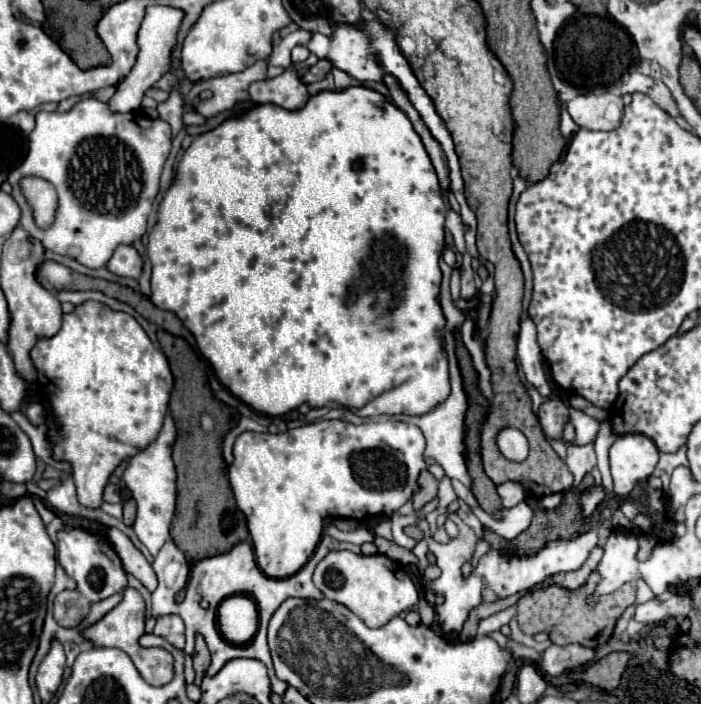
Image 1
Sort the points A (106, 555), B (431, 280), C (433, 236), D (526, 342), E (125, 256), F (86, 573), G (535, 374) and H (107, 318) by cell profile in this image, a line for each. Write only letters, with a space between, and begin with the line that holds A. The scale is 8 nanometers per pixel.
A F
B C
D G
E
H

